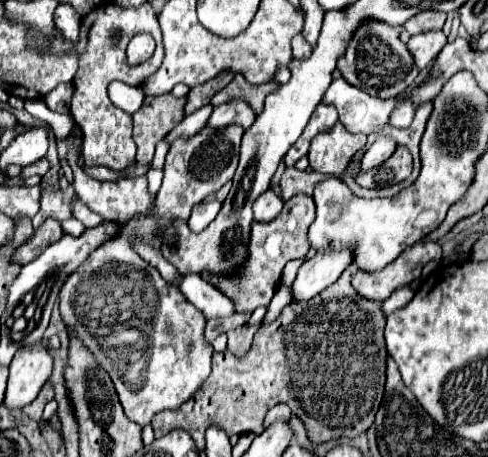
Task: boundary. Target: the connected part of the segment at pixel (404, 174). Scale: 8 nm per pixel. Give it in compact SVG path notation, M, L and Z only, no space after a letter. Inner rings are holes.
M399 145L395 153L387 161L383 161L383 165L377 165L375 169L359 175L355 181L367 189L383 189L405 181L409 175L411 175L411 155L405 147Z

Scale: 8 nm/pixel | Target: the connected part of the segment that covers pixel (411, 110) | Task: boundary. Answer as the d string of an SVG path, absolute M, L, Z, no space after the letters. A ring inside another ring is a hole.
M403 103L395 111L395 115L391 115L391 121L389 123L395 125L395 127L407 127L411 123L413 115L415 115L415 107L411 103Z

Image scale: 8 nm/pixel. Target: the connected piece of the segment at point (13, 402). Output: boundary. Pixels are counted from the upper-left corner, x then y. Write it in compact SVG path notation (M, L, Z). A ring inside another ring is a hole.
M39 343L39 349L29 345L15 353L9 365L9 381L3 399L3 407L21 409L31 403L39 389L47 383L53 369L53 357L49 349Z

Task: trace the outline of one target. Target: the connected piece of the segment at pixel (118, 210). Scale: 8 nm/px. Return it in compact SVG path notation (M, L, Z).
M71 163L73 175L75 175L75 191L79 195L79 199L95 213L99 213L105 219L111 221L121 221L121 223L128 223L135 215L149 212L151 207L151 193L147 191L147 181L145 177L127 177L127 179L119 179L119 181L99 181L93 179L89 175L85 175L81 171L81 167L77 167L77 163Z

